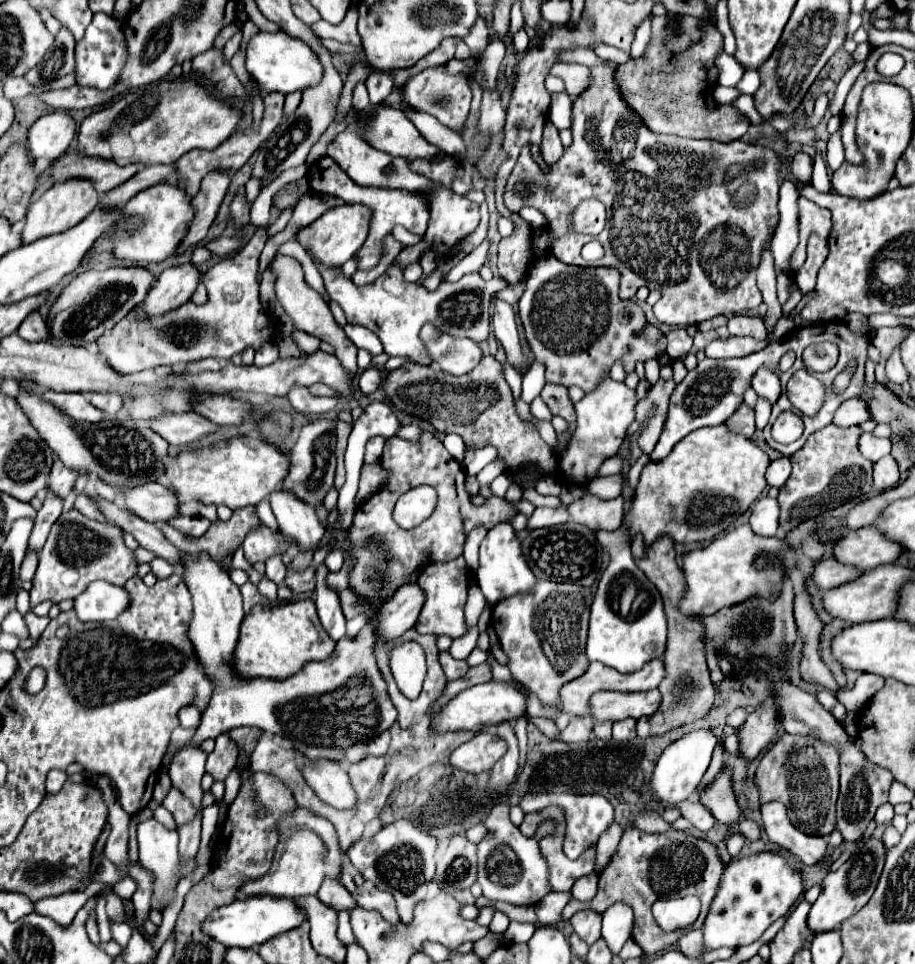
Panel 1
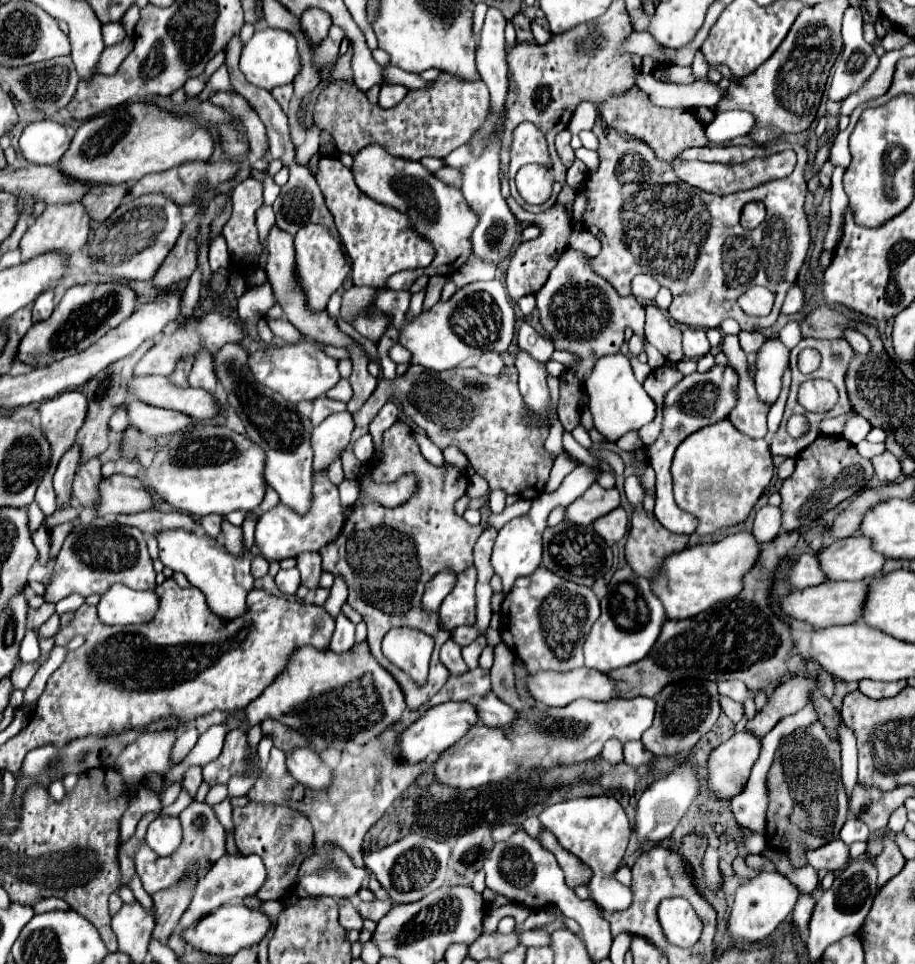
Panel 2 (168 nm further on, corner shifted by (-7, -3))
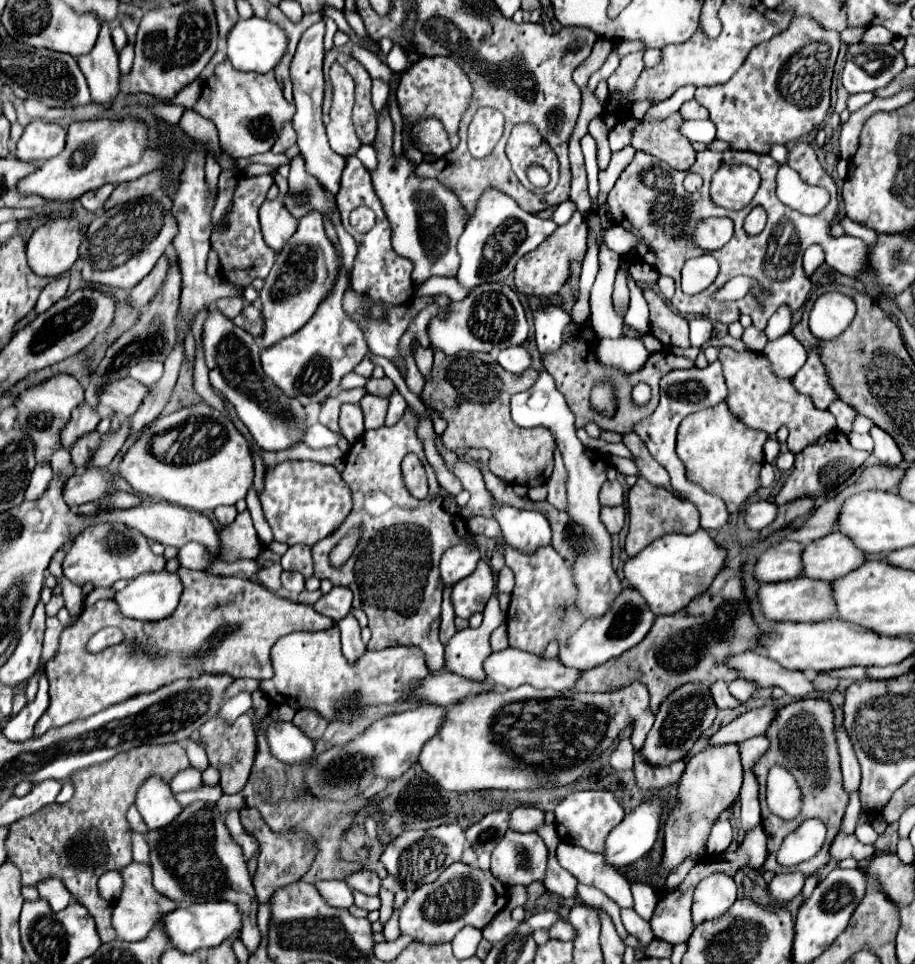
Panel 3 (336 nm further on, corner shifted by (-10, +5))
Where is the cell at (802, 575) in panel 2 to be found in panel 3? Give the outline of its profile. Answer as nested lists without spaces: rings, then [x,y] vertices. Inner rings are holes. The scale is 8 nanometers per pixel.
[[[780,541],[778,545],[768,547],[754,565],[756,581],[776,583],[802,575],[800,553],[802,553],[802,545],[796,545],[796,541]]]

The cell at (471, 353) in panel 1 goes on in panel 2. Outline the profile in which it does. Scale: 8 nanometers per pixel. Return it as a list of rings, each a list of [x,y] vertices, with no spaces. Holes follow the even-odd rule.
[[[487,351],[487,353],[483,353],[481,357],[479,357],[479,363],[475,365],[483,375],[497,375],[497,373],[501,373],[501,369],[505,367],[505,363],[503,363],[503,359],[501,359],[501,355],[497,355],[497,353],[493,353],[493,351]]]

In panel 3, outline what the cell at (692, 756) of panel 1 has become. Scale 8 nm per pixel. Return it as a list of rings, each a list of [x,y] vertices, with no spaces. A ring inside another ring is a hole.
[[[650,799],[626,815],[622,823],[608,833],[604,857],[610,867],[626,867],[652,849],[658,837],[662,809],[664,803],[660,799]]]

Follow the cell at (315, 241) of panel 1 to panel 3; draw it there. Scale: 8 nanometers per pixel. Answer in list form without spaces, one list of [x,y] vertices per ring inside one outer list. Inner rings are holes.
[[[310,211],[300,219],[298,231],[276,255],[274,267],[260,291],[262,317],[264,317],[264,335],[262,335],[264,347],[276,345],[284,337],[290,337],[292,333],[296,333],[300,327],[306,325],[306,321],[318,309],[322,297],[326,297],[326,293],[330,291],[332,281],[336,279],[336,269],[338,269],[338,253],[332,241],[328,241],[322,213]]]

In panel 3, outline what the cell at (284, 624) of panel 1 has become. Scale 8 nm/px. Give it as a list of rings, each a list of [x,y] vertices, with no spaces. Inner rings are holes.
[[[182,569],[182,599],[176,611],[160,621],[136,621],[128,619],[120,613],[114,601],[98,601],[92,607],[86,607],[78,621],[62,631],[60,645],[56,655],[46,663],[46,677],[50,683],[50,705],[44,715],[38,719],[34,728],[34,736],[46,733],[52,727],[60,727],[72,723],[76,719],[86,719],[114,703],[120,703],[132,695],[156,691],[168,681],[182,677],[200,677],[202,673],[230,673],[232,677],[252,677],[252,679],[270,679],[274,675],[270,649],[278,641],[294,631],[322,631],[334,625],[334,621],[326,615],[314,611],[312,605],[294,603],[274,595],[262,585],[244,579],[244,577],[222,577],[210,575],[208,571],[190,571]],[[104,627],[120,627],[126,635],[126,641],[118,647],[106,647],[100,653],[90,653],[86,649],[88,639]]]

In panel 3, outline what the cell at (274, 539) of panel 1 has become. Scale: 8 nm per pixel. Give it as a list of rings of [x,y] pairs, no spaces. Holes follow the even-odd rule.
[[[284,461],[264,473],[260,503],[276,541],[312,547],[336,531],[348,517],[352,509],[352,491],[332,465],[316,461]]]

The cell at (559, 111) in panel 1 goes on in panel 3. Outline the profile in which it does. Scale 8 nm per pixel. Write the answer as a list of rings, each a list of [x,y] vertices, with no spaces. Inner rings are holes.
[[[584,135],[580,139],[582,145],[582,153],[586,159],[586,171],[588,171],[588,193],[592,197],[592,201],[596,201],[598,197],[598,165],[596,165],[596,141],[592,135]]]

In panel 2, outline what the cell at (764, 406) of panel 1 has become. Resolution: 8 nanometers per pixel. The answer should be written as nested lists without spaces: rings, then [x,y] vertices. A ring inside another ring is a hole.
[[[765,341],[757,357],[755,387],[761,401],[773,405],[781,391],[783,371],[789,367],[789,351],[781,341]]]

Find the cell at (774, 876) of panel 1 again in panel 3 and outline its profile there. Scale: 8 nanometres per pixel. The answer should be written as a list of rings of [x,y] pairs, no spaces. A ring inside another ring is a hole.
[[[782,873],[768,883],[768,893],[774,903],[786,903],[796,895],[800,895],[802,887],[804,887],[802,873]]]

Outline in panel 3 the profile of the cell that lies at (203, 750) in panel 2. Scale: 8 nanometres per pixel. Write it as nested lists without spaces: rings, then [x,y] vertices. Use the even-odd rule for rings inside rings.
[[[238,693],[238,695],[234,695],[232,699],[228,699],[224,703],[224,709],[220,709],[220,713],[216,717],[232,723],[236,717],[240,717],[242,713],[248,713],[250,709],[252,709],[250,693]]]

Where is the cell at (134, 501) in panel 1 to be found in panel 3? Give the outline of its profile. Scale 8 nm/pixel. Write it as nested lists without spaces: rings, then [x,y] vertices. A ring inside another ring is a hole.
[[[88,467],[82,473],[68,479],[62,495],[70,507],[78,507],[82,503],[100,499],[104,493],[108,493],[108,489],[112,489],[112,485],[104,477],[104,471]]]

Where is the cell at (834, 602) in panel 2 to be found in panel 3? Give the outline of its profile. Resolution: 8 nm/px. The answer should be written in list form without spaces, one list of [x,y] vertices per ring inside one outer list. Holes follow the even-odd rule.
[[[810,577],[762,583],[758,587],[758,603],[762,615],[770,621],[826,621],[832,617],[832,585],[828,581],[812,581]]]

